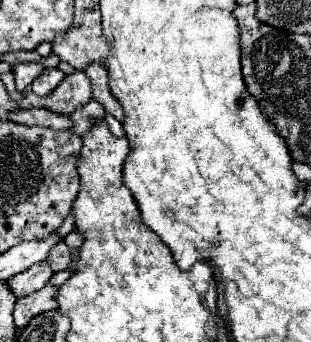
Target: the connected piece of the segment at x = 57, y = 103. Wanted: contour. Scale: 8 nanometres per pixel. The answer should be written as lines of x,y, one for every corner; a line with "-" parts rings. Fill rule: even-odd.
73,72
73,74
65,76
65,80
49,96
39,98
31,92
25,98
21,98
17,104
19,104
19,110
41,106
41,108
49,108
49,110
55,110
61,114
65,114
65,112
71,114
73,110
85,106
89,100
91,100
89,78
85,76
85,72

